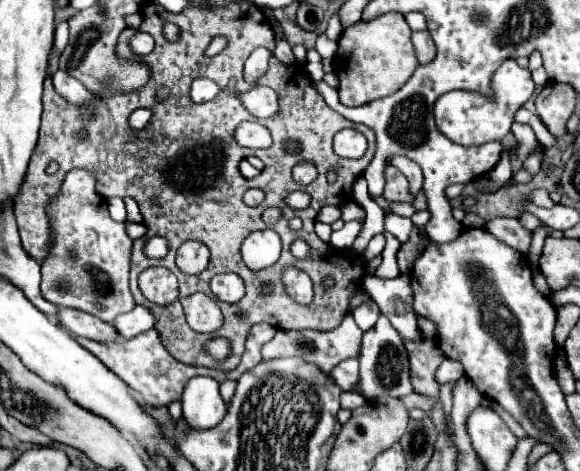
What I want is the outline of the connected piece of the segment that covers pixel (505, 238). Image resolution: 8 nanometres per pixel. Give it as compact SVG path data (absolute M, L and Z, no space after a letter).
M497 217L493 221L489 221L485 225L485 229L497 237L501 243L517 249L519 253L523 253L525 257L529 257L529 247L531 247L531 233L521 227L521 223L517 219L505 219L505 217Z

